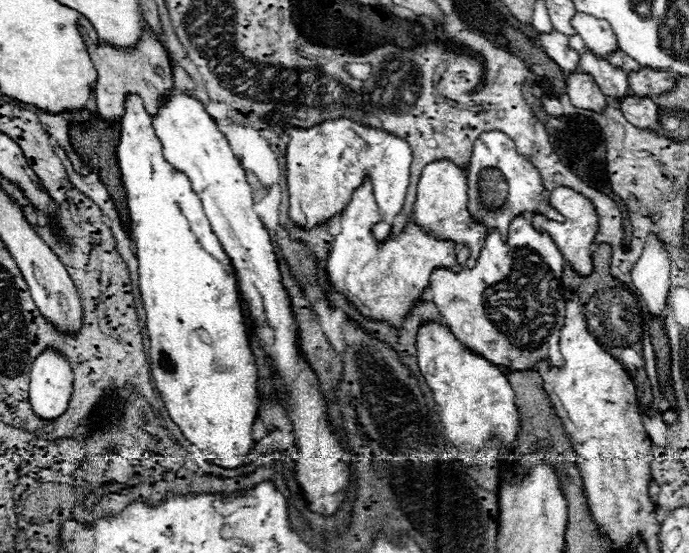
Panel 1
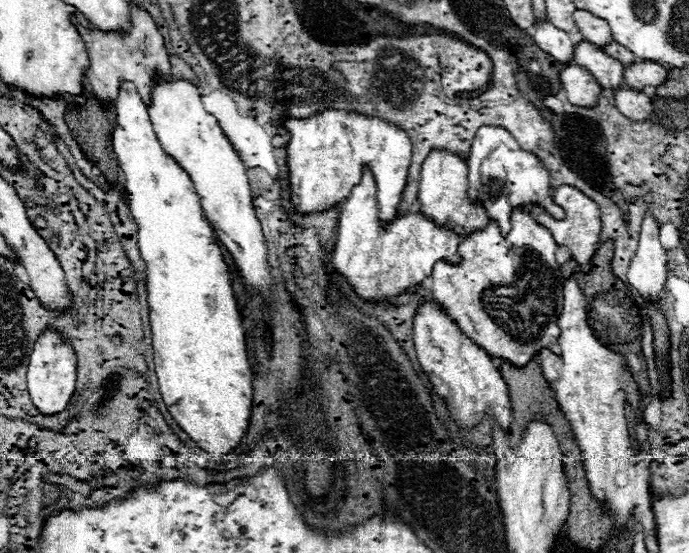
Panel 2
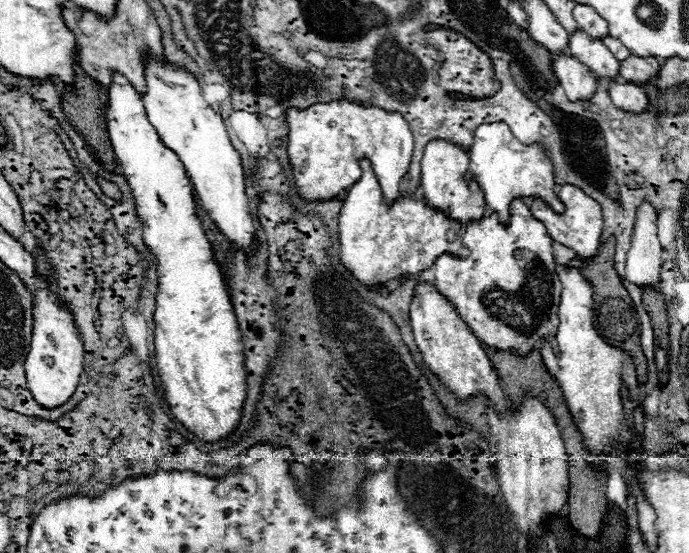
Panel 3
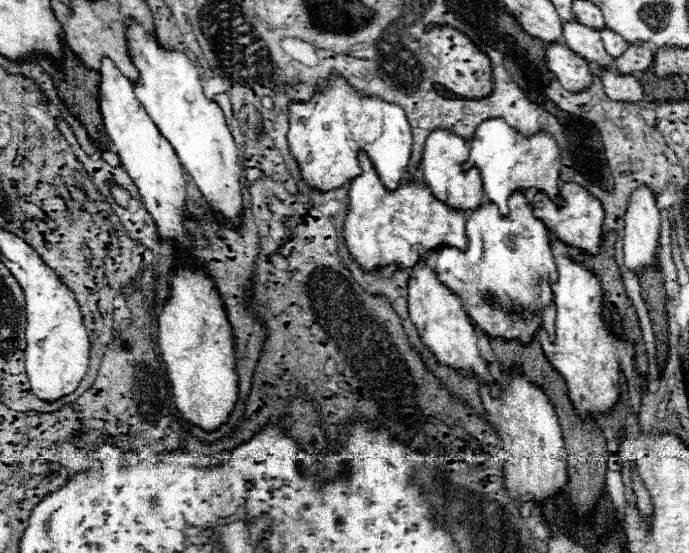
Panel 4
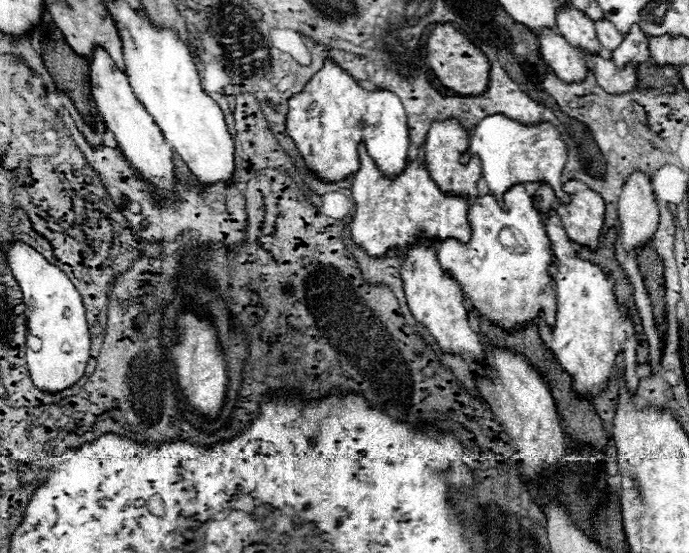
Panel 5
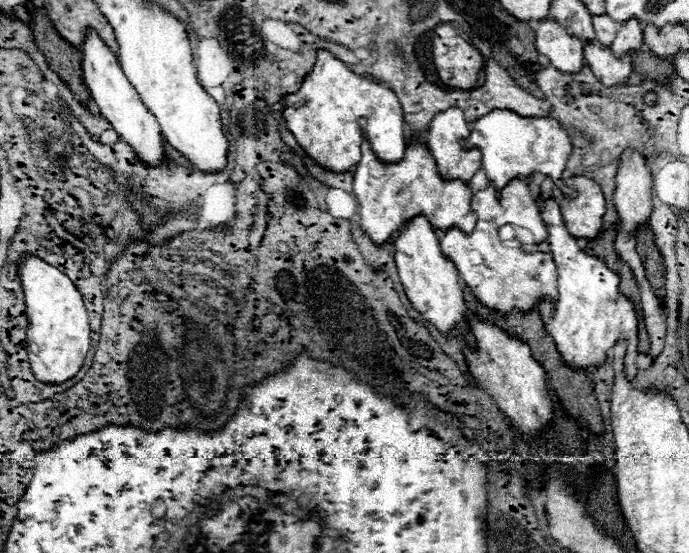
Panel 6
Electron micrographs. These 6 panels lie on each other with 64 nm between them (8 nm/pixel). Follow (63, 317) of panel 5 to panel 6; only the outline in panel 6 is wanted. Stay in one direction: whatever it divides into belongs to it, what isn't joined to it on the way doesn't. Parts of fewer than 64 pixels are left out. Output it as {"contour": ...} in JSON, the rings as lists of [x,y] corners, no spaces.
{"contour":[[[30,254],[20,264],[20,282],[26,296],[26,340],[32,370],[38,380],[62,384],[82,368],[90,348],[90,326],[82,296],[66,274]]]}

